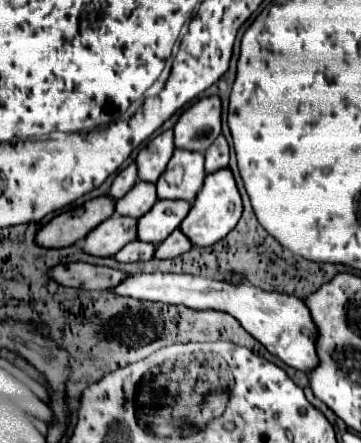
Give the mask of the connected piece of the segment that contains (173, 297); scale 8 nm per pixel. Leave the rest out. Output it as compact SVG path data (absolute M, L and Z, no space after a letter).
M158 272L130 274L126 280L122 280L122 284L118 284L118 288L110 288L110 292L118 296L130 296L136 300L182 304L182 306L200 308L200 310L214 308L214 310L228 312L236 320L240 320L242 328L250 332L254 338L258 338L260 344L272 356L278 356L288 366L308 374L320 364L318 352L316 352L318 328L310 316L310 310L306 308L306 302L294 296L266 292L248 284L230 284L216 278L202 278L202 276L188 276L188 274L158 274Z

